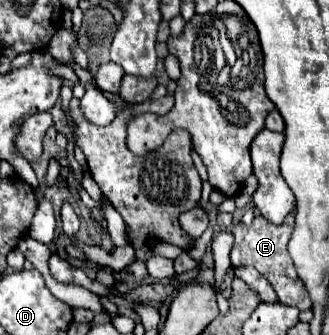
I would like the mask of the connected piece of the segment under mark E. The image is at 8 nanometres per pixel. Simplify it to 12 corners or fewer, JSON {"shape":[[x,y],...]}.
{"shape":[[295,213],[283,225],[257,215],[233,227],[233,267],[255,267],[281,303],[313,305],[287,251]]}

